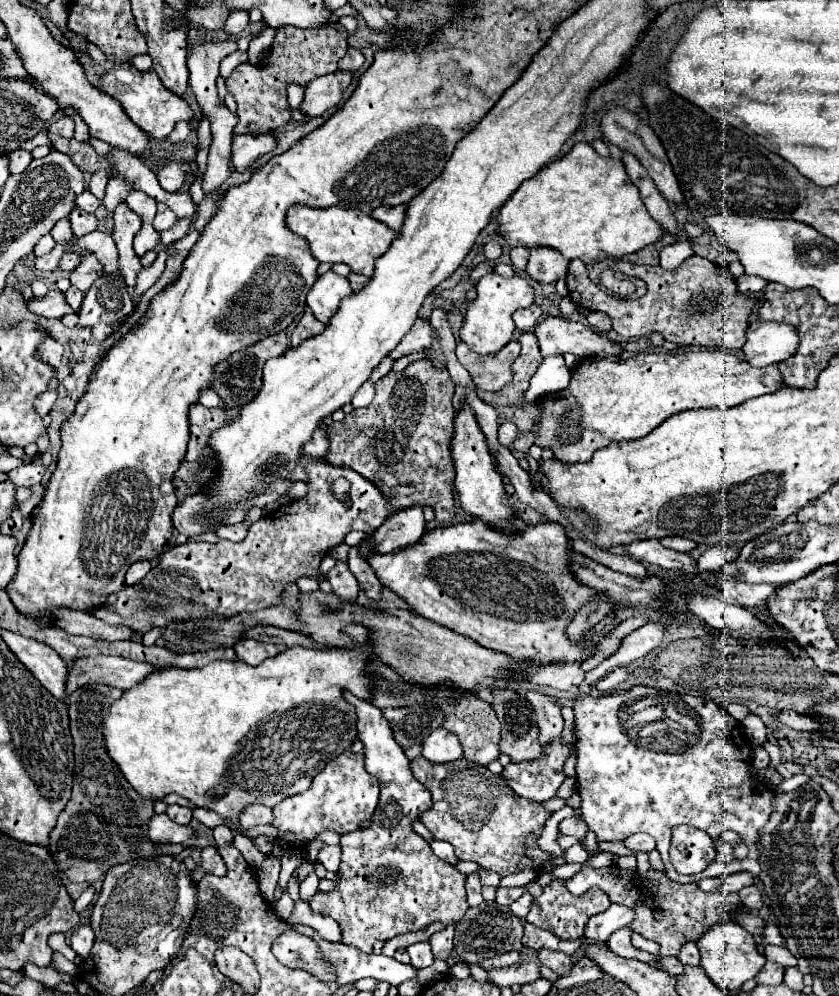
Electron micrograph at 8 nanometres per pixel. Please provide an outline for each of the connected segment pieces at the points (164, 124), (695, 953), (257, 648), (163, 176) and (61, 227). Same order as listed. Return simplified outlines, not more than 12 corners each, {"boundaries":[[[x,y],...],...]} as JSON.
{"boundaries":[[[115,64],[101,80],[147,134],[193,116],[153,70]],[[687,942],[679,956],[683,964],[699,964],[699,948]],[[257,640],[235,646],[239,660],[257,666],[269,658],[267,646]],[[169,162],[159,172],[159,184],[169,192],[183,184],[187,164]],[[69,218],[59,220],[51,230],[57,244],[73,240]]]}

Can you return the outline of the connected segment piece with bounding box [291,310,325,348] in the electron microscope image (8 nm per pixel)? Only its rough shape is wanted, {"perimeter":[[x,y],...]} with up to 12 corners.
{"perimeter":[[309,310],[291,334],[291,346],[321,334],[325,326]]}

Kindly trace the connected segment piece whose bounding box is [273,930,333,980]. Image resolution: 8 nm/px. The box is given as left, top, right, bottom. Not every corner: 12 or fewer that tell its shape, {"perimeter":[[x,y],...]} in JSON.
{"perimeter":[[287,930],[273,954],[289,968],[305,968],[321,980],[333,972],[315,940]]}

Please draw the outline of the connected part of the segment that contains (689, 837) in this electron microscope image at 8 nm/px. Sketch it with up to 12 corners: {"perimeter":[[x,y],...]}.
{"perimeter":[[693,826],[673,828],[669,848],[677,872],[703,872],[713,840]]}

